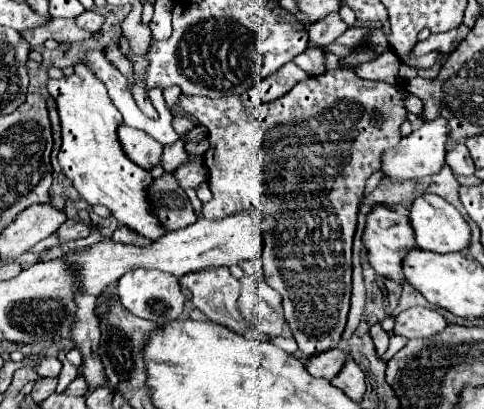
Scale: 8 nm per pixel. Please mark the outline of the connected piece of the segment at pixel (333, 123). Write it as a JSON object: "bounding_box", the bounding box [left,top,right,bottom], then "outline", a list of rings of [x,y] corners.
{"bounding_box":[179,43,407,355],"outline":[[[363,43],[359,45],[359,49],[355,49],[353,53],[349,53],[347,57],[341,59],[341,67],[335,71],[327,71],[323,75],[317,77],[309,77],[305,81],[299,81],[287,95],[283,95],[277,101],[271,103],[261,103],[253,109],[245,107],[241,103],[239,97],[229,95],[229,97],[221,97],[221,99],[205,99],[205,97],[189,97],[189,95],[181,95],[179,97],[179,105],[183,111],[195,115],[201,125],[205,125],[209,129],[209,143],[211,147],[207,149],[207,155],[203,155],[205,165],[209,167],[209,187],[213,193],[213,199],[209,203],[203,203],[203,215],[205,219],[217,221],[223,219],[231,213],[241,213],[241,211],[251,211],[251,209],[259,209],[263,207],[263,253],[261,253],[261,263],[263,263],[263,271],[267,277],[267,285],[271,285],[275,291],[281,293],[283,297],[283,309],[285,309],[285,321],[289,323],[293,337],[299,345],[299,349],[303,351],[303,355],[315,355],[321,351],[327,351],[331,347],[335,347],[339,343],[339,337],[345,329],[345,321],[347,321],[347,311],[349,311],[349,295],[351,295],[351,243],[353,243],[353,235],[355,235],[355,223],[357,223],[357,207],[359,201],[363,197],[363,189],[365,189],[365,181],[371,173],[375,173],[379,169],[379,157],[389,149],[395,147],[401,141],[401,123],[407,119],[407,109],[403,105],[403,83],[387,83],[387,81],[369,81],[369,79],[361,79],[357,75],[357,65],[365,63],[365,61],[373,61],[377,59],[379,53],[375,53],[371,43]]]}

